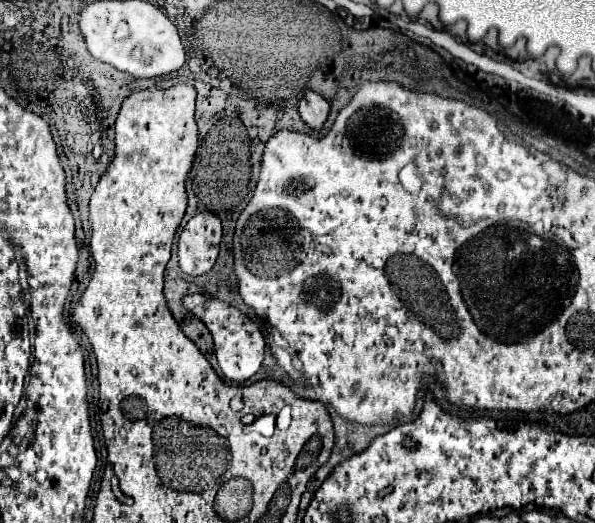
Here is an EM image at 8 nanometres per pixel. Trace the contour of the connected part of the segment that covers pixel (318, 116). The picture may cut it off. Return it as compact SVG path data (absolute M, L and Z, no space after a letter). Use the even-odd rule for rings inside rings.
M307 91L305 97L301 99L299 103L299 113L301 113L301 119L315 131L319 131L323 127L323 123L327 121L327 115L329 115L329 109L331 105L315 91Z

